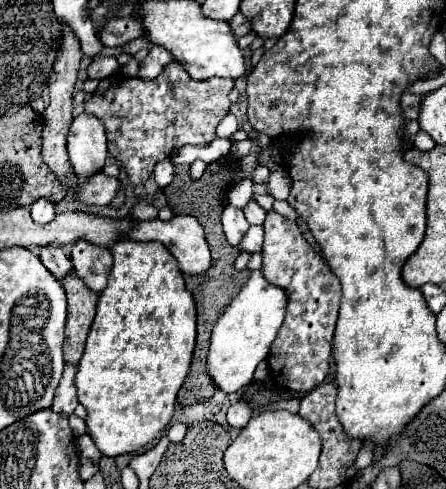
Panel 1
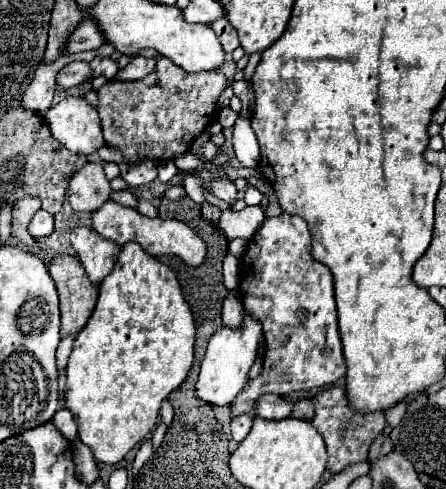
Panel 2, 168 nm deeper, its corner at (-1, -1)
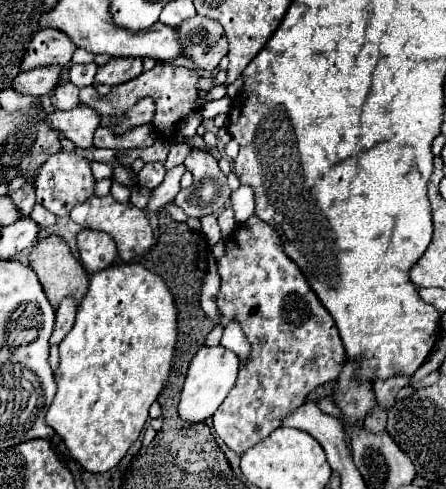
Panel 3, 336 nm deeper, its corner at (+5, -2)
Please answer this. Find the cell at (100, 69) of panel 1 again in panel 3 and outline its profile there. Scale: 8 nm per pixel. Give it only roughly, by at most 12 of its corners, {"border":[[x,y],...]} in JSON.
{"border":[[61,66],[19,72],[11,88],[27,96],[53,92]]}

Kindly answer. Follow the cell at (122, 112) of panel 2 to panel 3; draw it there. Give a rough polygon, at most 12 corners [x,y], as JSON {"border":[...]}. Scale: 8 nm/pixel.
{"border":[[161,62],[153,70],[79,102],[99,110],[101,126],[115,128],[141,98],[157,104],[153,126],[171,136],[193,112],[197,72]]}

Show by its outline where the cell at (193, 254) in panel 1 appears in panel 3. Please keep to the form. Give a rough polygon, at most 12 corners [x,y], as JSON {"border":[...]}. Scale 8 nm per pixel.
{"border":[[91,196],[71,210],[83,228],[113,236],[129,262],[153,244],[145,210]]}

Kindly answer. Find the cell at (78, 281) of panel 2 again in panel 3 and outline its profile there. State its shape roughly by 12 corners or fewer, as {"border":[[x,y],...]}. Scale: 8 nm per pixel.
{"border":[[59,236],[29,252],[45,296],[87,294],[89,274]]}

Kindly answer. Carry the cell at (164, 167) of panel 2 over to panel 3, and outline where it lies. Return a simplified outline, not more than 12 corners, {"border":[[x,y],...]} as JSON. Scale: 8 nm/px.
{"border":[[147,162],[139,184],[153,190],[165,178],[161,162]]}

